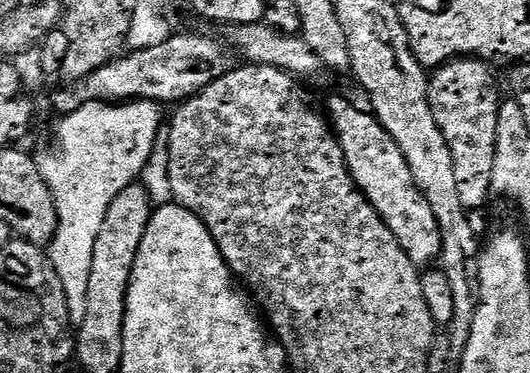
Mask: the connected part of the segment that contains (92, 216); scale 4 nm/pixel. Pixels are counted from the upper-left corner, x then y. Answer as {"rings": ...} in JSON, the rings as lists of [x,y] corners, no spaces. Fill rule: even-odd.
{"rings":[[[154,100],[86,104],[81,106],[81,110],[68,112],[60,119],[63,121],[55,132],[55,145],[38,153],[39,173],[53,194],[59,215],[59,226],[49,245],[49,255],[51,265],[65,286],[65,302],[69,302],[72,325],[85,322],[89,306],[89,270],[93,270],[93,246],[97,243],[101,222],[105,222],[105,214],[109,214],[113,198],[117,198],[125,186],[136,183],[142,177],[143,167],[149,162],[149,154],[155,149],[155,140],[164,127],[165,116],[163,120],[159,108]]]}

